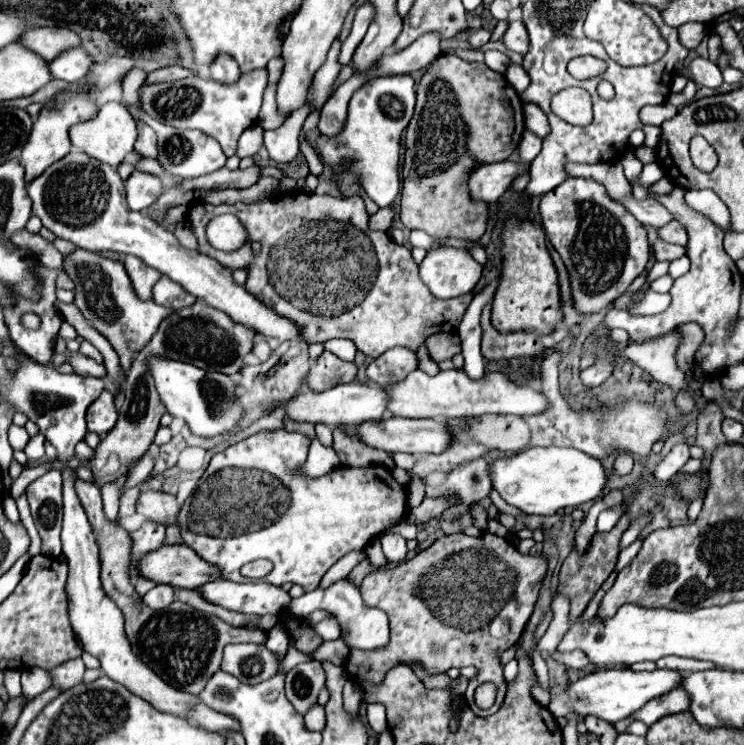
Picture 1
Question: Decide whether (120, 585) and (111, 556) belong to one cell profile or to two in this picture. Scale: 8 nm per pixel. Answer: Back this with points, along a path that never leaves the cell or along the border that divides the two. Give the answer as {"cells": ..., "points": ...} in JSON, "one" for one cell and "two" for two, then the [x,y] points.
{"cells":"one","points":[[121,568]]}

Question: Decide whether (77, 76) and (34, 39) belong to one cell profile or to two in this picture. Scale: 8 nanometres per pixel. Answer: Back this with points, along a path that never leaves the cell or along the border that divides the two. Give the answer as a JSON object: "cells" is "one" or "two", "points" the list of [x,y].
{"cells":"two","points":[[49,62],[53,61],[56,57],[58,57],[60,53],[68,51],[68,49],[75,49],[82,46]]}

